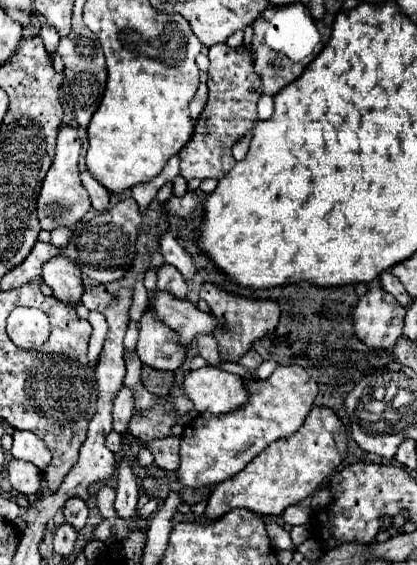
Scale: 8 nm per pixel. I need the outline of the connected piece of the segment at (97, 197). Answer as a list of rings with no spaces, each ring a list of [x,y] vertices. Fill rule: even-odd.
[[[87,143],[83,145],[83,155],[80,156],[78,164],[81,173],[81,181],[83,185],[85,185],[85,189],[89,191],[93,207],[95,207],[97,211],[105,211],[105,209],[107,209],[107,205],[109,205],[109,191],[107,191],[99,181],[95,181],[95,177],[89,173],[85,160],[85,154],[87,151],[85,149],[87,149]]]

